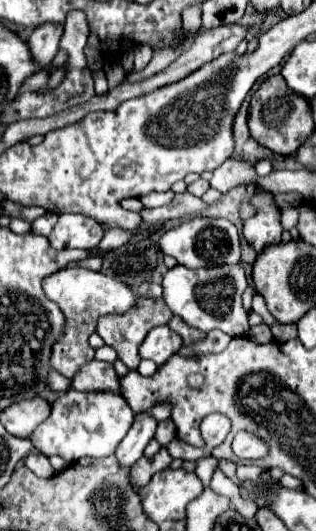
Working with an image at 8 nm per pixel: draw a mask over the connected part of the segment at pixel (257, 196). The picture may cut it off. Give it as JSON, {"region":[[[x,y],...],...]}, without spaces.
{"region":[[[259,184],[253,186],[255,194],[251,196],[251,206],[255,214],[245,220],[243,236],[261,252],[267,244],[279,244],[283,226],[281,226],[281,208],[275,204],[273,194],[263,190]]]}

